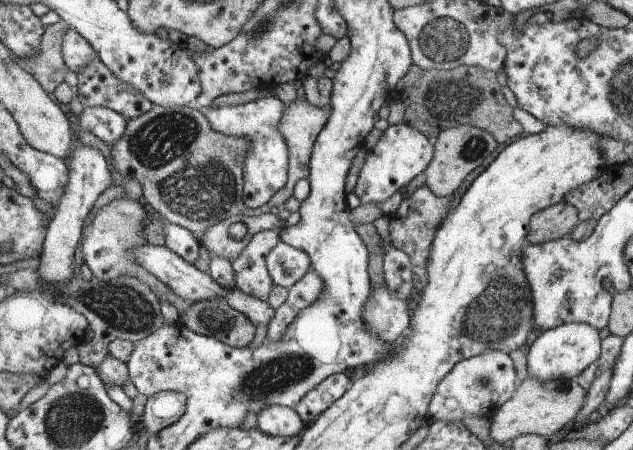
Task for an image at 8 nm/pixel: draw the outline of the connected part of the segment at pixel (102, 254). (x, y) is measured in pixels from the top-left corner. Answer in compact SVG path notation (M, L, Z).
M115 199L111 203L107 203L101 207L95 219L87 225L87 231L82 236L81 253L87 267L91 270L94 277L99 280L113 281L122 276L132 276L143 283L147 283L155 296L167 299L169 303L173 303L179 310L180 314L185 313L189 309L190 302L179 297L175 291L171 291L165 283L161 283L155 275L151 275L145 271L131 255L129 251L143 245L145 243L145 233L143 233L143 219L145 219L145 209L141 207L141 201L133 201L133 199Z

